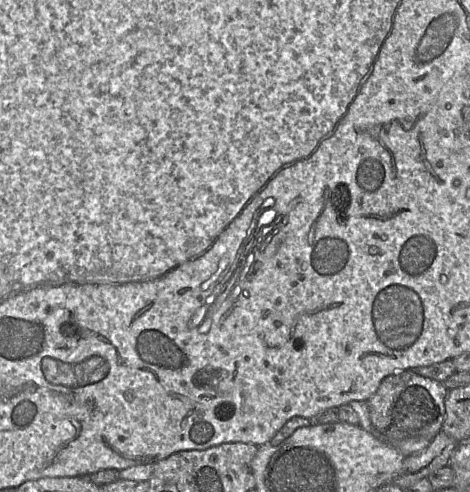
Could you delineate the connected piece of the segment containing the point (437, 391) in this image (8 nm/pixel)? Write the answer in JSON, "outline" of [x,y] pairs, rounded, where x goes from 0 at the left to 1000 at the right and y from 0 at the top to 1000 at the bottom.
{"outline":[[[877,752],[828,762],[813,772],[800,799],[781,815],[789,860],[809,880],[811,894],[838,909],[862,929],[891,921],[898,915],[862,923],[847,907],[847,900],[857,894],[900,890],[919,896],[940,872],[947,852],[947,811],[951,801],[953,793],[940,776],[894,764]]]}

